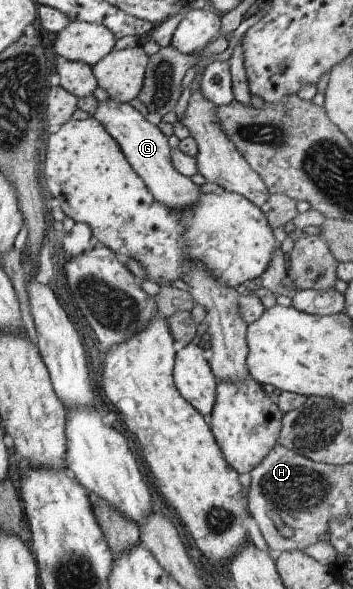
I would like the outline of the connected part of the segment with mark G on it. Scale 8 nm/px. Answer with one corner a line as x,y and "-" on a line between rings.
108,98
98,102
98,108
93,116
106,132
116,140
122,149
126,160
134,168
138,176
150,190
154,200
166,204
166,208
174,212
184,212
194,206
200,198
200,186
194,184
190,177
180,174
172,164
171,148
168,138
160,131
158,126
146,120
146,117
136,110
130,103
114,102

